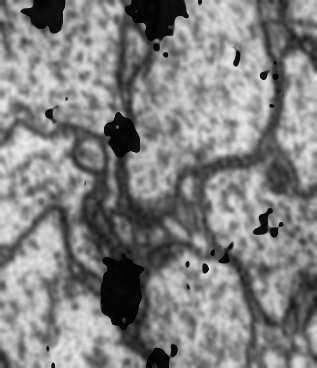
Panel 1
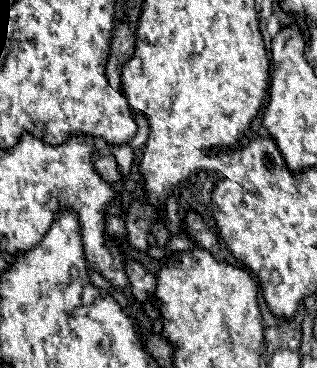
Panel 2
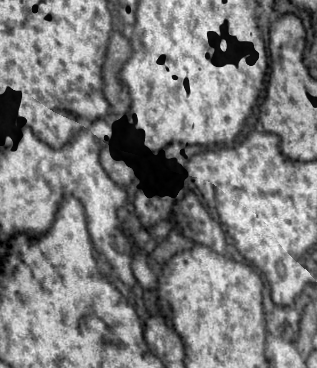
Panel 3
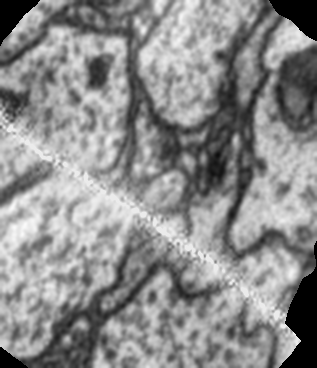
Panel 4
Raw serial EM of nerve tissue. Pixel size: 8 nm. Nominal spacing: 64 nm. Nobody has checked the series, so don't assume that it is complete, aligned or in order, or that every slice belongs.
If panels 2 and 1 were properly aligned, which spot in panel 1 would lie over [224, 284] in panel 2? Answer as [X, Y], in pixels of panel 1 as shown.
[213, 274]

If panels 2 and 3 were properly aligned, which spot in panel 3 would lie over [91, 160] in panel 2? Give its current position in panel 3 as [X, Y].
[95, 159]

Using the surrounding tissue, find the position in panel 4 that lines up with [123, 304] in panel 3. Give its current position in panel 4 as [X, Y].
[260, 122]

